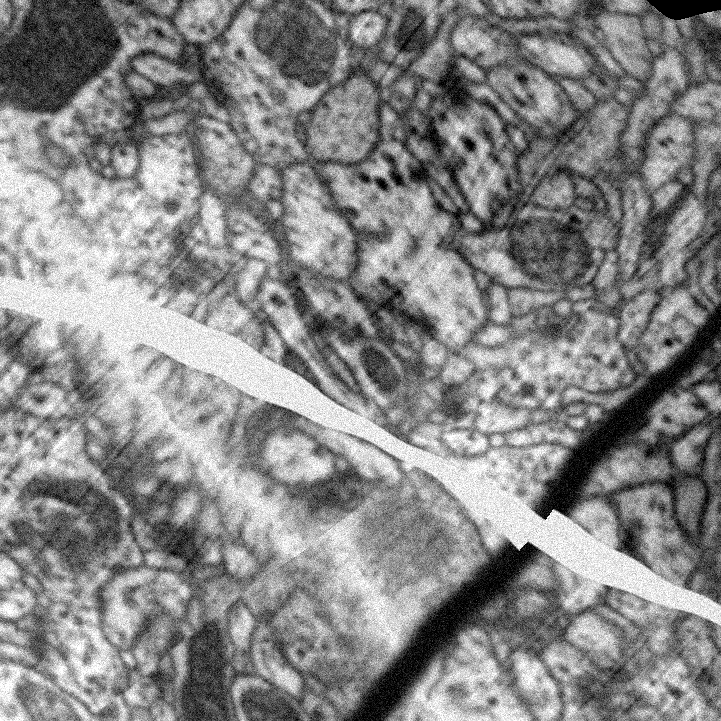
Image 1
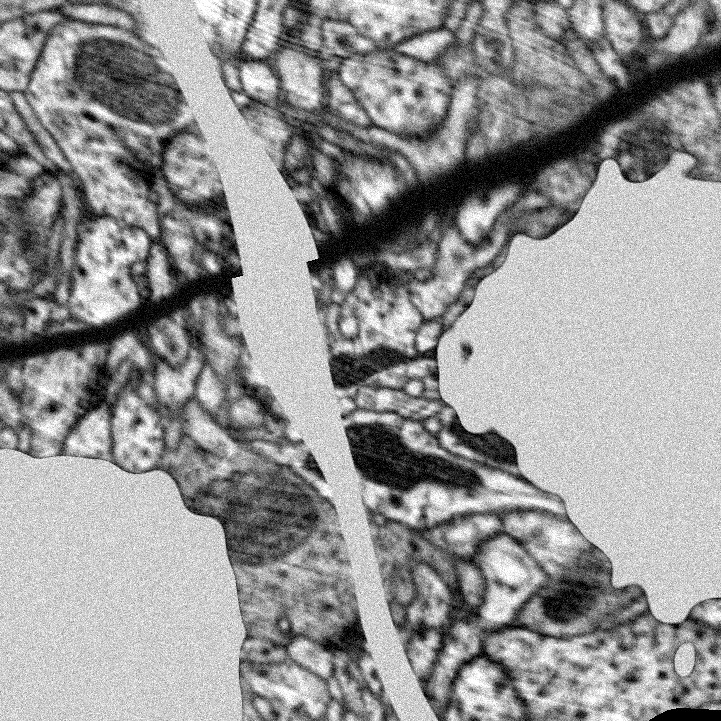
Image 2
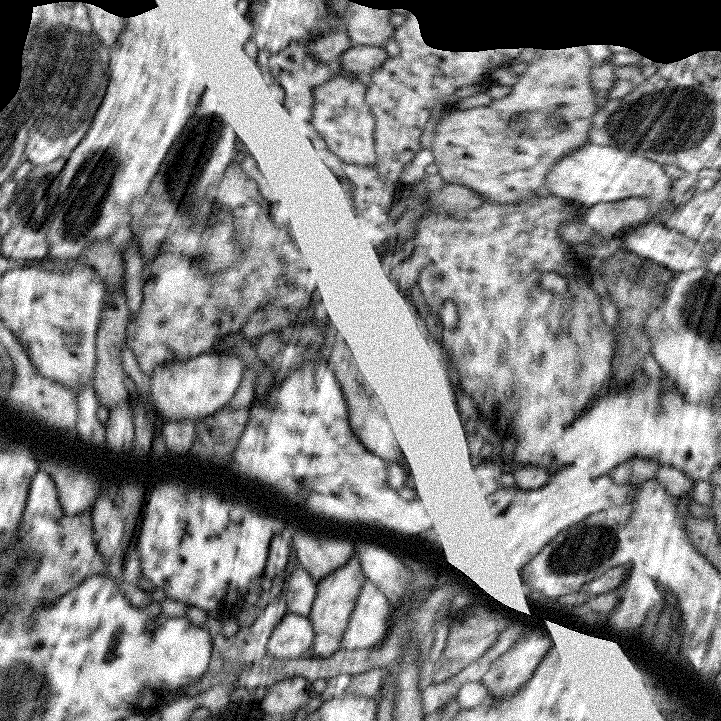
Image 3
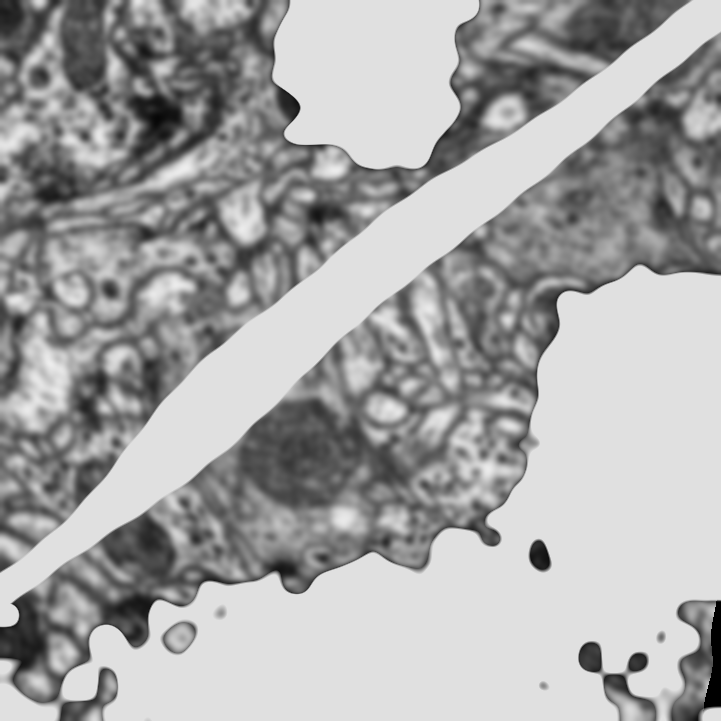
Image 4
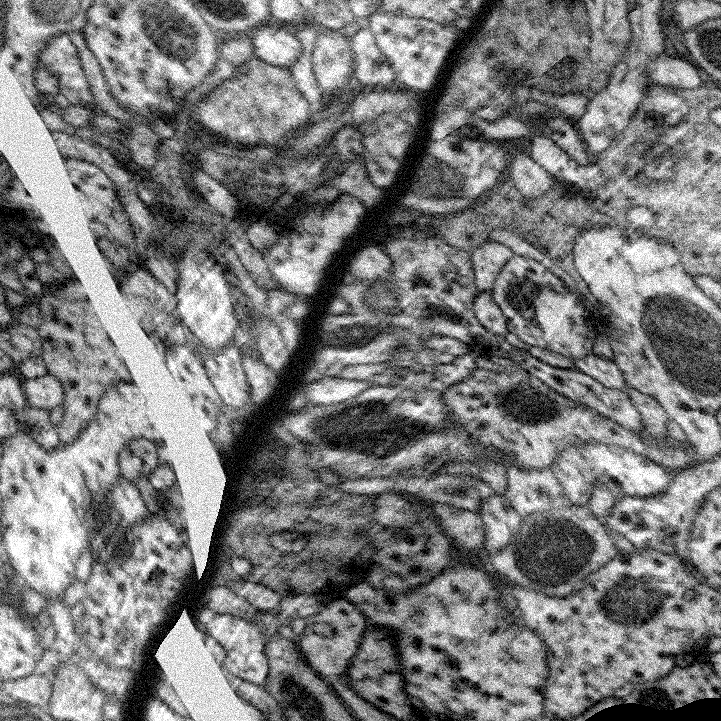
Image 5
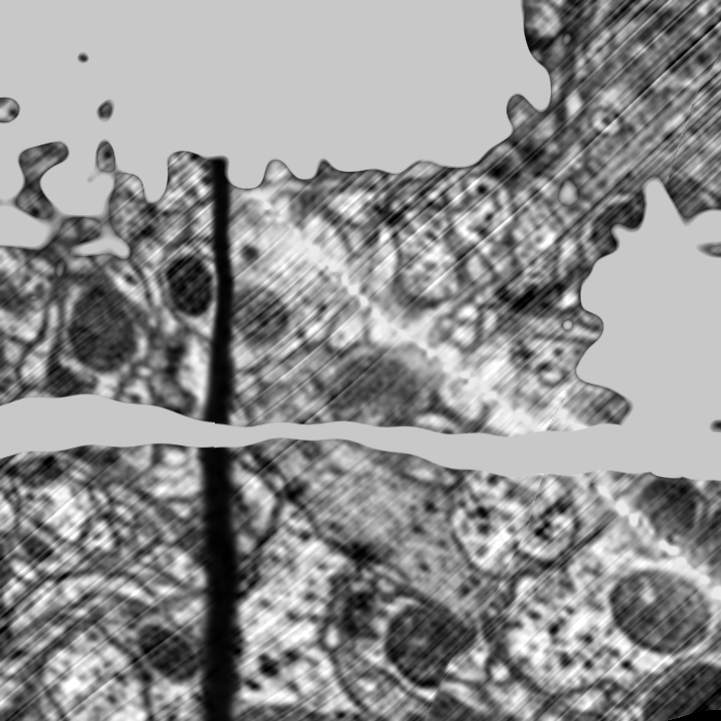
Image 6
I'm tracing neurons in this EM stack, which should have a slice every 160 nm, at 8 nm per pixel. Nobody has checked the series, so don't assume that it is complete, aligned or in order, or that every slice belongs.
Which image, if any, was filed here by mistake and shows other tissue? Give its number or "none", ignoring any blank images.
3

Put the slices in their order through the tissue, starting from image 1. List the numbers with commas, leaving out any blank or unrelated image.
1, 2, 5, 4, 6

